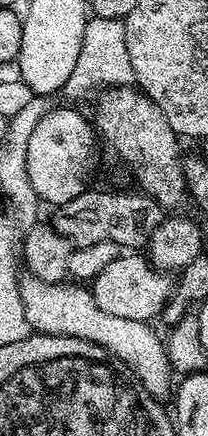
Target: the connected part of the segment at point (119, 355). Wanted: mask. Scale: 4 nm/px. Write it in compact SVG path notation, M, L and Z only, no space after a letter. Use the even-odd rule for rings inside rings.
M26 273L19 278L18 289L20 301L24 303L24 317L31 332L76 337L100 345L119 363L128 364L155 399L162 401L166 394L166 398L171 394L172 372L166 356L166 344L163 336L158 336L150 328L153 326L149 322L128 321L128 317L112 317L112 313L104 313L104 309L94 304L91 288L74 281L41 283L36 276Z

